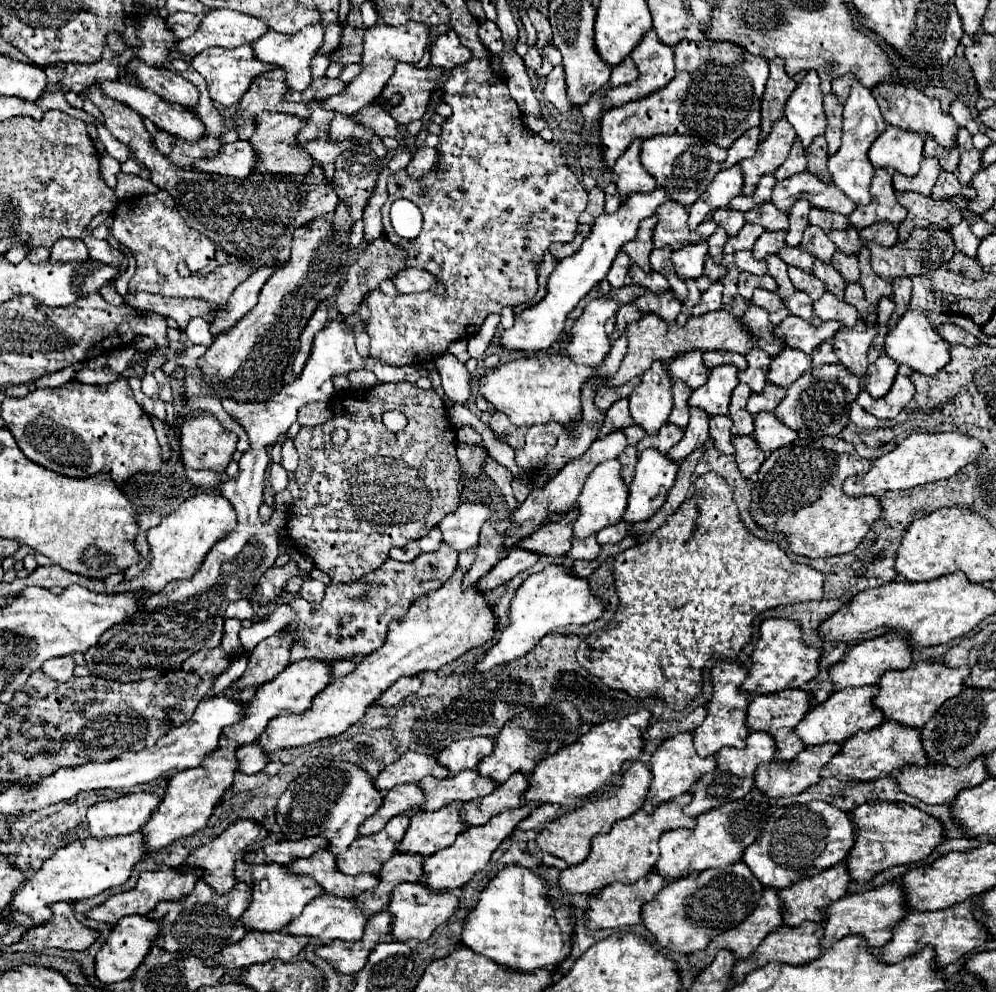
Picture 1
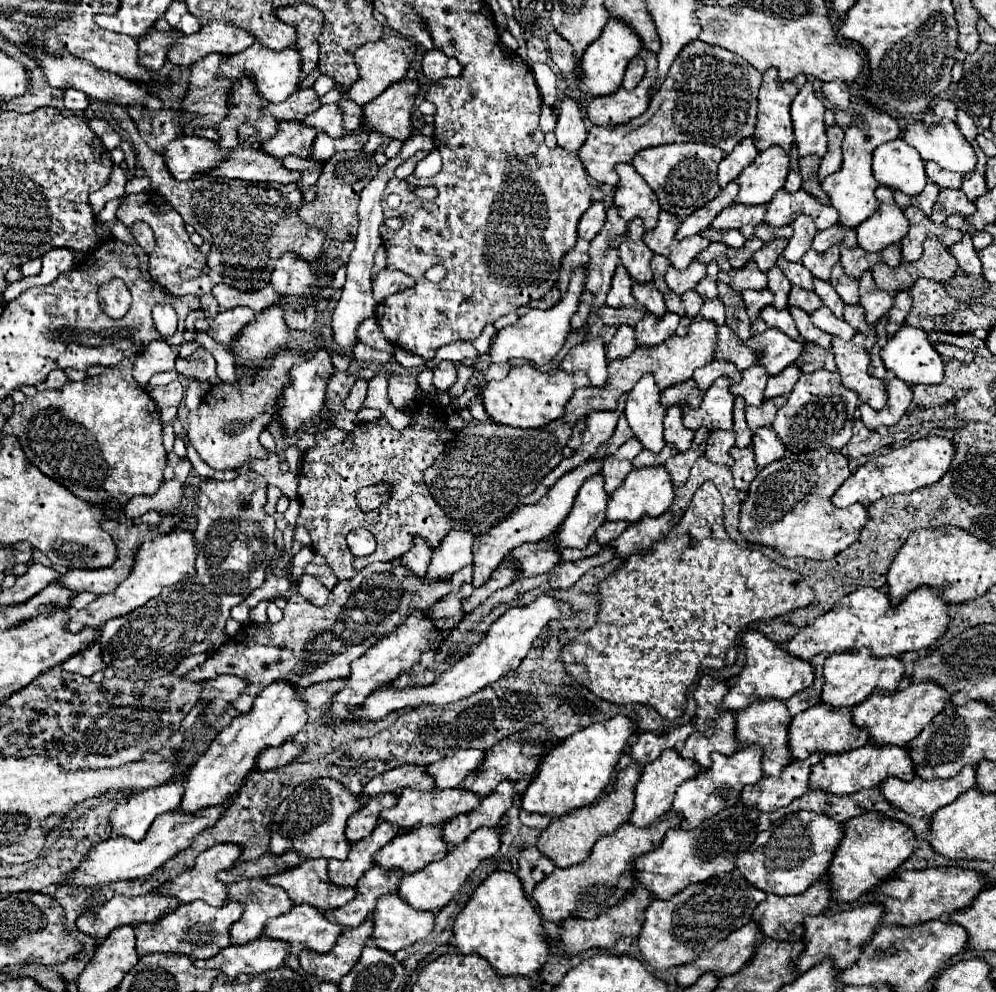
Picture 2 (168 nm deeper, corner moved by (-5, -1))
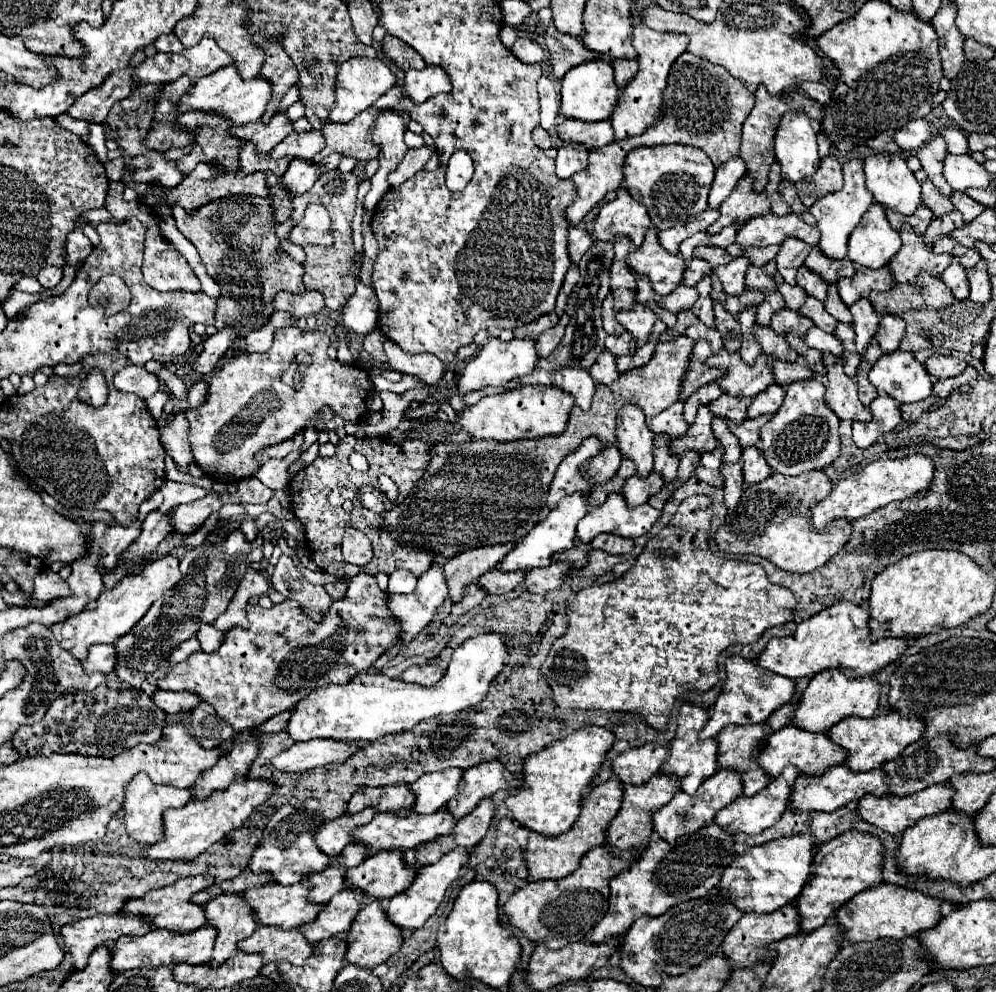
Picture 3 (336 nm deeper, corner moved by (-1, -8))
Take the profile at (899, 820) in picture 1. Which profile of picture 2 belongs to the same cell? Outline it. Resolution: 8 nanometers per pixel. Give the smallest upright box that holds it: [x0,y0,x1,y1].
[829,812,917,902]

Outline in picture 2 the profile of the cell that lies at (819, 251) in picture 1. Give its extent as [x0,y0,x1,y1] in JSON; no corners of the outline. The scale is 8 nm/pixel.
[803,246,839,280]

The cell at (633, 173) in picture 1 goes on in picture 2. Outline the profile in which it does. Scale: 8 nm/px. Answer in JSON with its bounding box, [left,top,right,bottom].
[613,164,659,230]

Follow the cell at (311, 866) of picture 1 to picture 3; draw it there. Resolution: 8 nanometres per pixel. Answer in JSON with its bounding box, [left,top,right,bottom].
[243,879,321,929]

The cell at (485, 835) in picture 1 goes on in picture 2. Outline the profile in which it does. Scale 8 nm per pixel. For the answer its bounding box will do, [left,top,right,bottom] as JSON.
[399,828,503,912]

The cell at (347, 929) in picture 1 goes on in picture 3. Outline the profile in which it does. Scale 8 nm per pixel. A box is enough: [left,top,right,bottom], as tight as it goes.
[237,925,313,965]

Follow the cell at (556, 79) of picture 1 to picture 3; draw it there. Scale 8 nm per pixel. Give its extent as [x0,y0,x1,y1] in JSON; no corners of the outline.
[555,145,587,179]

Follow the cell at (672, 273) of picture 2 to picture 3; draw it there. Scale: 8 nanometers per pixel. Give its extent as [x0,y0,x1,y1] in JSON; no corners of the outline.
[659,285,697,313]

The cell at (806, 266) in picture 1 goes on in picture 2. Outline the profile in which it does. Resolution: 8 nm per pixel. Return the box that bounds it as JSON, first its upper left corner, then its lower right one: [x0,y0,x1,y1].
[777,256,813,290]

